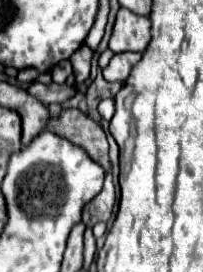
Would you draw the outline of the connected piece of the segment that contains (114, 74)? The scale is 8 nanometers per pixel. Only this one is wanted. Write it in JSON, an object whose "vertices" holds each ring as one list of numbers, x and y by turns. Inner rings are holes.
{"vertices":[[117,53,103,69,103,77,107,81,125,81,133,65,139,63,139,59,141,59,141,53]]}

